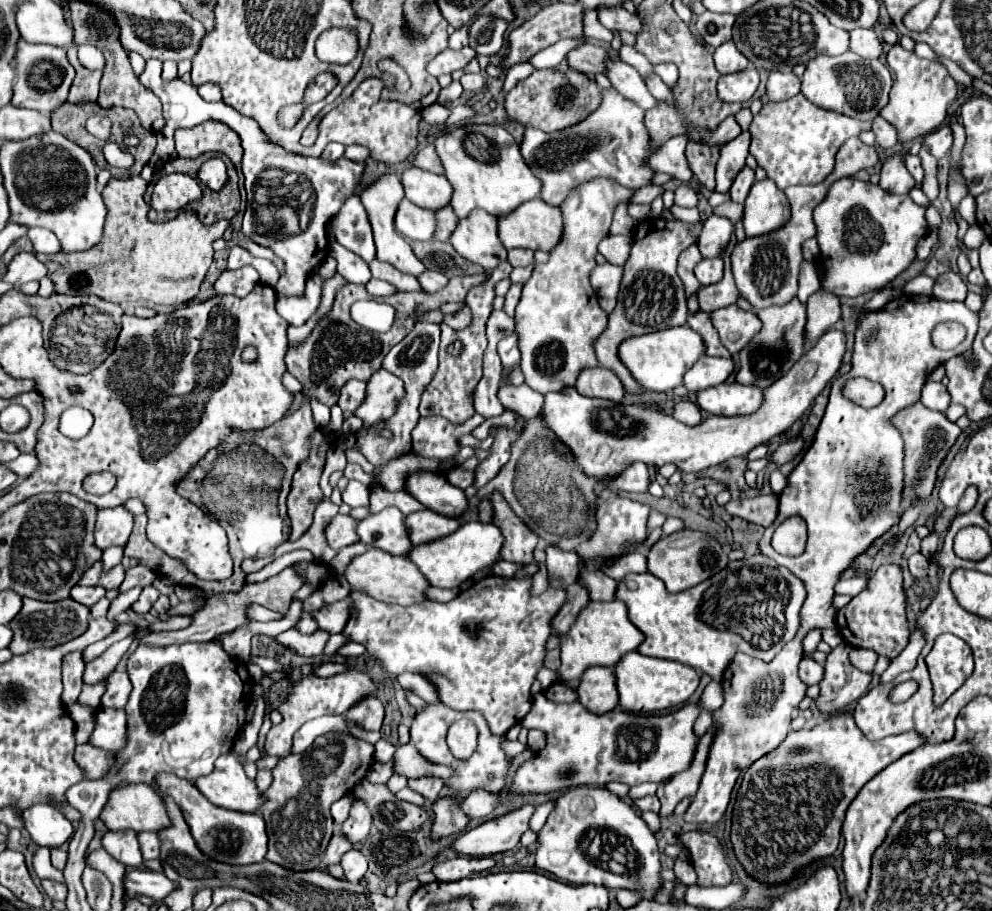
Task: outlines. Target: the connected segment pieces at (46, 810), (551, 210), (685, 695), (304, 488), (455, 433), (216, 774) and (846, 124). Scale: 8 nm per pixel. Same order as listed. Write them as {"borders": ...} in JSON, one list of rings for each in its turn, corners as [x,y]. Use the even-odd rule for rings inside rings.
{"borders":[[[[37,804],[23,812],[23,822],[33,842],[47,848],[57,848],[73,836],[73,824],[48,804]]],[[[533,198],[531,202],[525,202],[515,210],[515,214],[509,214],[507,218],[499,218],[499,236],[507,250],[511,248],[529,248],[529,250],[543,250],[551,252],[563,236],[563,216],[557,206],[551,206],[543,202],[541,198]]],[[[639,652],[625,654],[619,664],[615,666],[617,674],[617,690],[619,690],[619,704],[625,712],[657,712],[667,710],[685,704],[693,692],[699,686],[699,672],[691,666],[673,662],[673,660],[661,660],[661,658],[649,658]]],[[[317,430],[313,434],[313,448],[307,458],[307,462],[299,464],[299,470],[295,472],[291,494],[287,498],[287,512],[291,518],[291,536],[289,540],[299,540],[303,532],[313,522],[313,510],[317,502],[323,500],[323,492],[319,488],[321,470],[325,466],[325,454],[329,446],[323,446],[323,432]]],[[[473,414],[463,424],[453,424],[441,416],[421,416],[411,432],[411,450],[423,458],[453,458],[461,448],[459,436],[473,432],[473,428],[481,422],[481,414]]],[[[233,752],[219,756],[215,770],[195,780],[195,784],[209,802],[227,810],[253,814],[265,804],[265,796],[259,792],[257,784],[247,778]]],[[[797,94],[787,102],[769,102],[751,122],[751,154],[767,172],[767,178],[785,190],[797,184],[821,184],[835,168],[835,154],[851,136],[871,130],[873,122],[861,122],[835,110],[825,110]]]]}

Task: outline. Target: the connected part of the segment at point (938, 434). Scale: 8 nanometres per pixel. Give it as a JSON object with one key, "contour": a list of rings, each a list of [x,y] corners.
{"contour":[[[921,402],[903,410],[903,414],[897,414],[895,416],[895,426],[899,426],[899,430],[903,434],[903,440],[907,442],[907,450],[905,450],[905,488],[903,488],[905,502],[903,504],[905,506],[911,504],[915,498],[921,498],[923,502],[927,502],[927,498],[929,498],[929,494],[935,486],[937,468],[941,466],[949,448],[955,444],[957,436],[961,434],[961,428],[955,422],[951,422],[945,414],[929,410]]]}

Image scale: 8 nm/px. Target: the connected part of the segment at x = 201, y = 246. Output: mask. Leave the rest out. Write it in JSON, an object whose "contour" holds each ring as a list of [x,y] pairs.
{"contour":[[[141,176],[125,180],[111,178],[103,188],[107,204],[105,234],[99,246],[87,252],[59,252],[53,256],[37,254],[49,270],[57,294],[95,294],[107,302],[149,302],[155,306],[179,308],[193,300],[213,262],[213,242],[219,240],[227,222],[203,226],[195,214],[183,212],[175,220],[153,224],[147,220],[147,204],[143,194],[147,182]]]}

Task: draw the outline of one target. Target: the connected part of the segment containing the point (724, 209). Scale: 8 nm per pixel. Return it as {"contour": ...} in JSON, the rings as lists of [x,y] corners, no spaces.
{"contour":[[[723,202],[723,204],[717,206],[713,212],[715,212],[717,216],[727,216],[731,222],[737,222],[737,220],[741,218],[741,214],[743,214],[743,206],[739,206],[739,204],[735,204],[735,202]]]}

